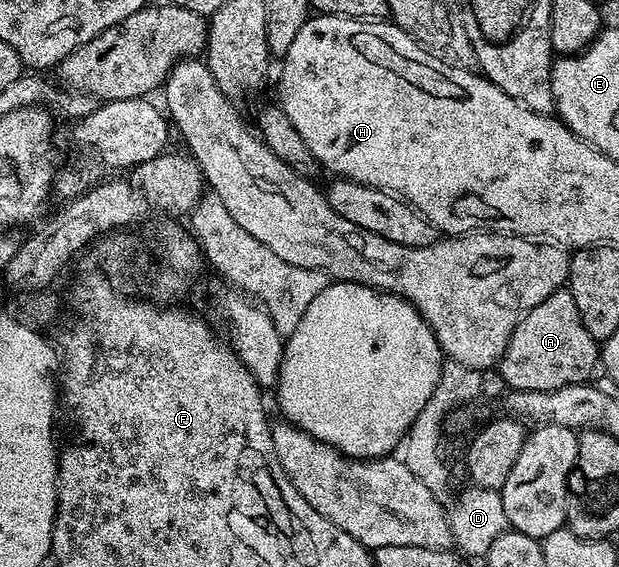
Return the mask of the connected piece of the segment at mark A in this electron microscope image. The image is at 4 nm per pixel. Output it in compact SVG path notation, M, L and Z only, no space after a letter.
M569 288L557 290L548 296L548 300L544 300L540 304L536 304L536 308L532 308L532 312L525 314L520 320L520 324L516 324L516 332L512 332L512 340L508 340L508 348L504 352L502 361L498 363L497 373L502 373L502 378L507 382L510 390L527 390L528 392L544 392L551 390L560 390L565 386L580 386L591 381L590 378L594 374L594 369L600 366L600 346L599 343L588 332L588 328L584 328L584 320L580 320L580 308L576 308L576 300L572 296Z

